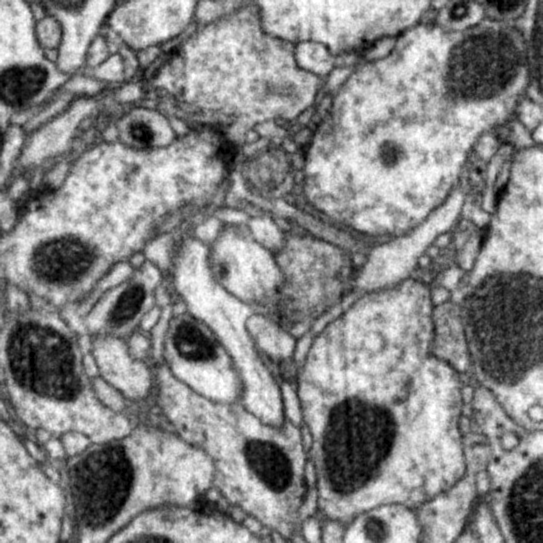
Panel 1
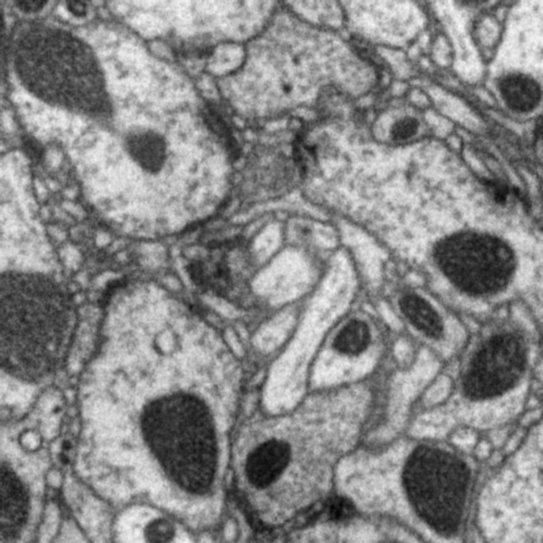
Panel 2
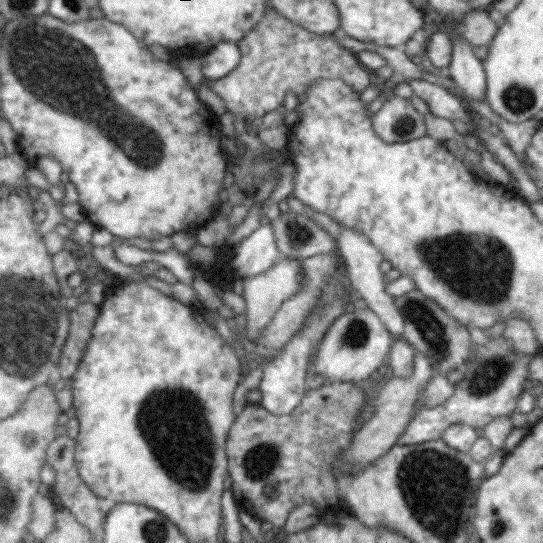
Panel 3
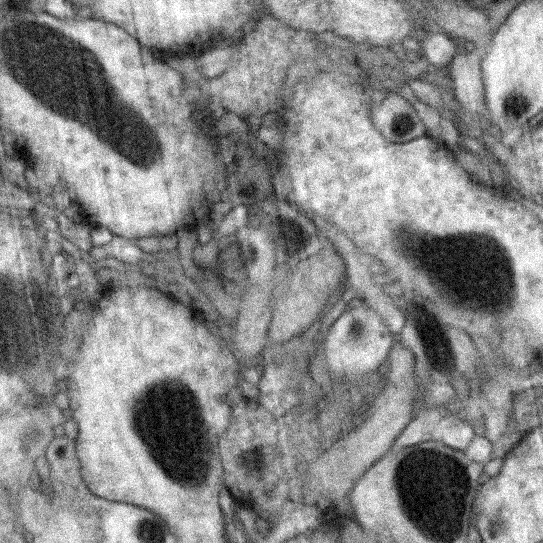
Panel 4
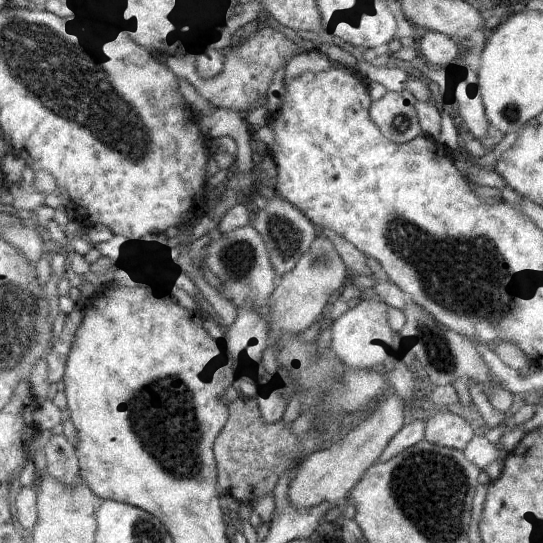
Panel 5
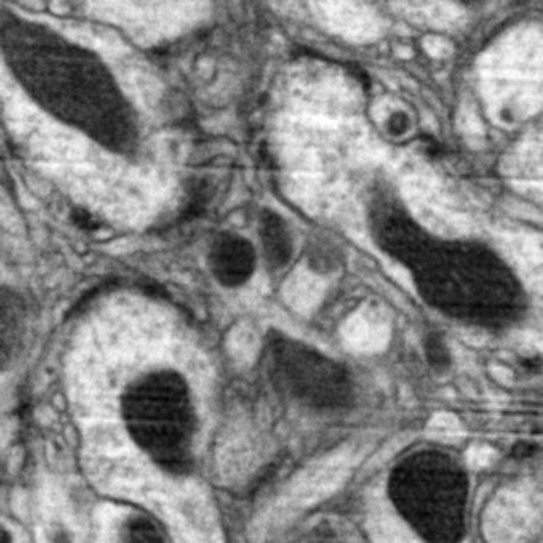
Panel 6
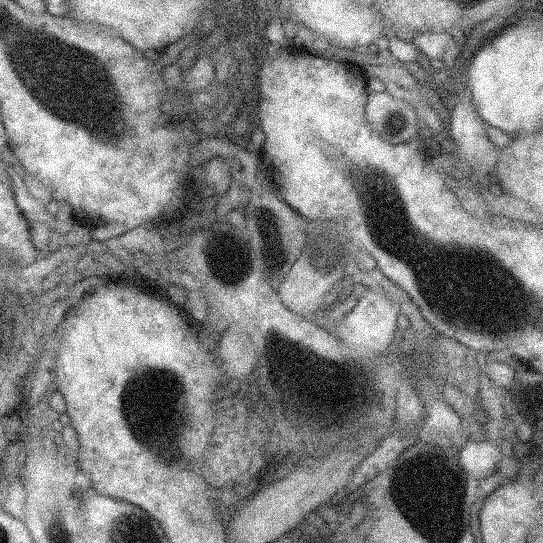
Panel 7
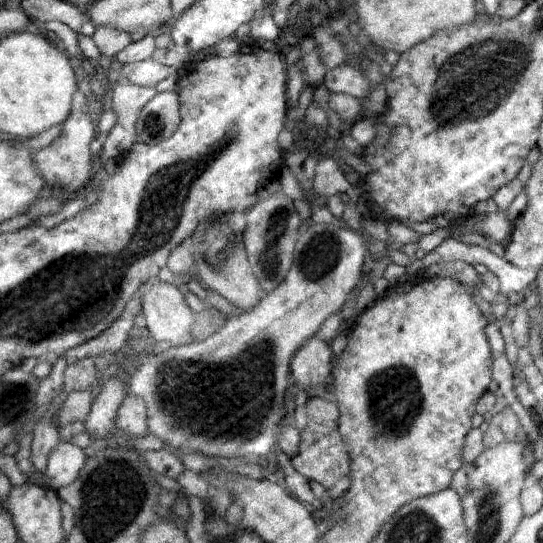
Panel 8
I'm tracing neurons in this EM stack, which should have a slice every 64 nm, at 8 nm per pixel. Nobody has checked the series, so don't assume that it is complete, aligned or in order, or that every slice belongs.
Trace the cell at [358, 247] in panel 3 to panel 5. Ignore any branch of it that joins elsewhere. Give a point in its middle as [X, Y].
[390, 294]

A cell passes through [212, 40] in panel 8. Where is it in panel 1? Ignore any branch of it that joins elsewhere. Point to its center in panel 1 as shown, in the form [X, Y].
[155, 17]

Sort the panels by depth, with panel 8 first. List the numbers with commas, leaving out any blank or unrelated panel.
8, 7, 6, 5, 4, 3, 2, 1

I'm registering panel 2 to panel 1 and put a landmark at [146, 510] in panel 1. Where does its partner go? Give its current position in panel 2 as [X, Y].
[396, 510]

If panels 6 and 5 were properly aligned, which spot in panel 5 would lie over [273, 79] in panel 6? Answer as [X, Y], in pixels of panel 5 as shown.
[273, 79]

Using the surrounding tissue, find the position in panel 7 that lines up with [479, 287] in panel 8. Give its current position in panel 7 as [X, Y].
[63, 287]

